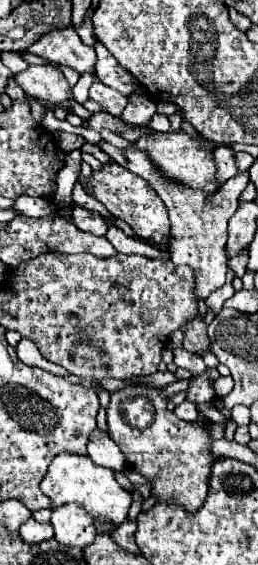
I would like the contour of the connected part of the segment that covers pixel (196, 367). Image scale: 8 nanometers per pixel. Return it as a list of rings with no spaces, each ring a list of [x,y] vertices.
[[[175,349],[173,353],[175,353],[175,365],[191,371],[191,375],[199,375],[199,373],[207,371],[207,367],[205,367],[205,363],[203,363],[203,359],[199,355],[189,353],[185,349]]]

